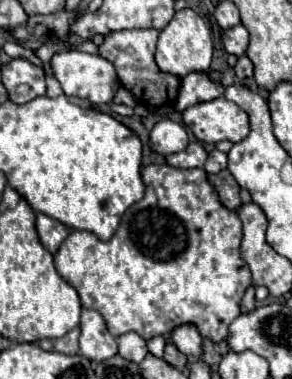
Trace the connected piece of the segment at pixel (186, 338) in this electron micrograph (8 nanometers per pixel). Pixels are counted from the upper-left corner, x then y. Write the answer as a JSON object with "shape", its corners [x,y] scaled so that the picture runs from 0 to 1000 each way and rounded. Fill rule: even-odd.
{"shape":[[[627,855],[627,860],[606,860],[592,876],[586,876],[586,902],[640,939],[661,939],[661,945],[682,945],[695,934],[695,892],[682,881],[682,871],[654,855]]]}

